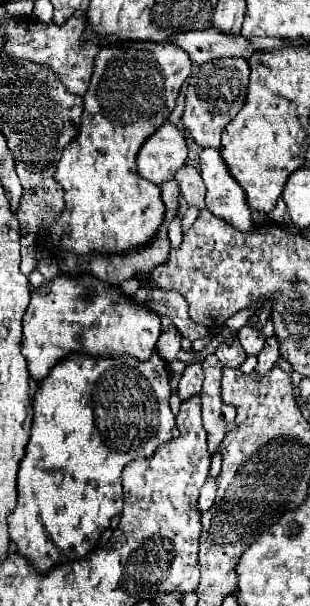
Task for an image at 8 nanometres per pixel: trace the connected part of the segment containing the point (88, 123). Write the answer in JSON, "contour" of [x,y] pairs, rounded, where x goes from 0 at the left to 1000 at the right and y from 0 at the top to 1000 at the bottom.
{"contour":[[[561,69],[490,73],[335,73],[303,102],[297,135],[271,155],[271,188],[258,221],[200,251],[174,297],[206,314],[206,347],[161,373],[123,373],[123,399],[135,396],[161,416],[239,419],[413,419],[477,406],[529,370],[529,333],[516,310],[465,300],[439,281],[439,254],[452,241],[535,201],[561,182],[574,152],[613,125],[613,92]]]}

